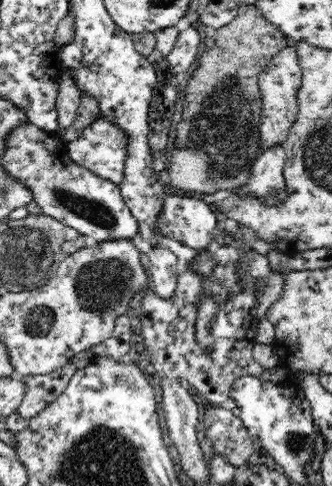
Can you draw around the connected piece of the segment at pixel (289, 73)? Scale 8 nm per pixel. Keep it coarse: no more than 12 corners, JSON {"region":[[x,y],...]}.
{"region":[[286,46],[258,75],[261,150],[297,119],[302,69]]}

